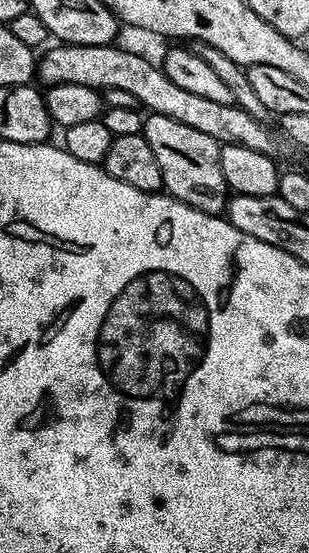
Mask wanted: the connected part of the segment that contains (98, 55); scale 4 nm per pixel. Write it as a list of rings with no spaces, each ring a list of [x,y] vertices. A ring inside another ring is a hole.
[[[58,43],[53,47],[50,47],[44,53],[46,56],[42,60],[40,57],[39,63],[35,68],[39,80],[41,76],[42,82],[40,81],[40,83],[42,85],[74,84],[75,86],[91,86],[102,93],[107,93],[109,90],[123,90],[125,93],[130,93],[131,98],[135,98],[142,109],[149,108],[145,110],[148,110],[152,114],[163,114],[167,118],[175,118],[175,122],[183,122],[183,126],[191,126],[194,130],[199,130],[202,134],[207,134],[211,138],[215,138],[221,145],[242,144],[243,146],[247,146],[247,150],[255,150],[259,154],[267,154],[274,158],[280,157],[280,152],[284,148],[287,148],[286,141],[274,129],[273,133],[269,129],[270,125],[268,123],[256,121],[255,118],[251,117],[235,103],[211,102],[208,98],[202,98],[200,94],[191,94],[188,90],[183,90],[180,86],[175,86],[175,82],[171,82],[171,78],[167,78],[164,67],[157,65],[156,68],[147,57],[140,56],[137,52],[128,52],[127,49],[117,48],[118,46],[114,46],[113,44],[79,46],[78,44]]]

